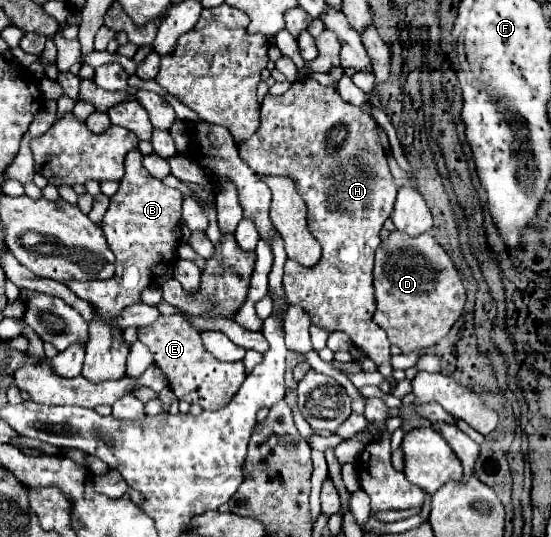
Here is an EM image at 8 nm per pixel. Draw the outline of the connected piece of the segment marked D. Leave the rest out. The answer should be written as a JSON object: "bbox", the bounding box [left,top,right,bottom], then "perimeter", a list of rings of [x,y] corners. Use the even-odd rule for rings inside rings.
{"bbox":[372,231,466,353],"perimeter":[[[394,231],[376,249],[374,299],[376,299],[376,311],[372,315],[372,321],[376,325],[380,325],[380,329],[386,331],[392,345],[400,347],[402,353],[412,353],[414,349],[432,347],[442,337],[446,337],[446,333],[450,331],[454,321],[462,315],[462,309],[466,303],[466,293],[464,293],[462,281],[458,277],[458,271],[452,265],[452,259],[436,243],[436,239],[430,233],[422,233],[418,237],[408,237],[406,233]]]}

